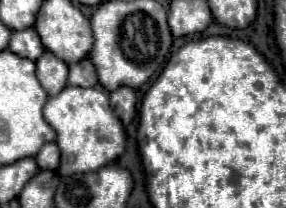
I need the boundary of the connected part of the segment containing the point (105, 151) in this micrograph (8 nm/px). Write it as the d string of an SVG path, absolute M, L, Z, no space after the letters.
M66 86L60 94L48 98L44 106L46 122L56 130L56 142L62 152L60 176L86 174L116 162L126 150L126 132L120 118L114 114L106 90L100 86L78 88Z

